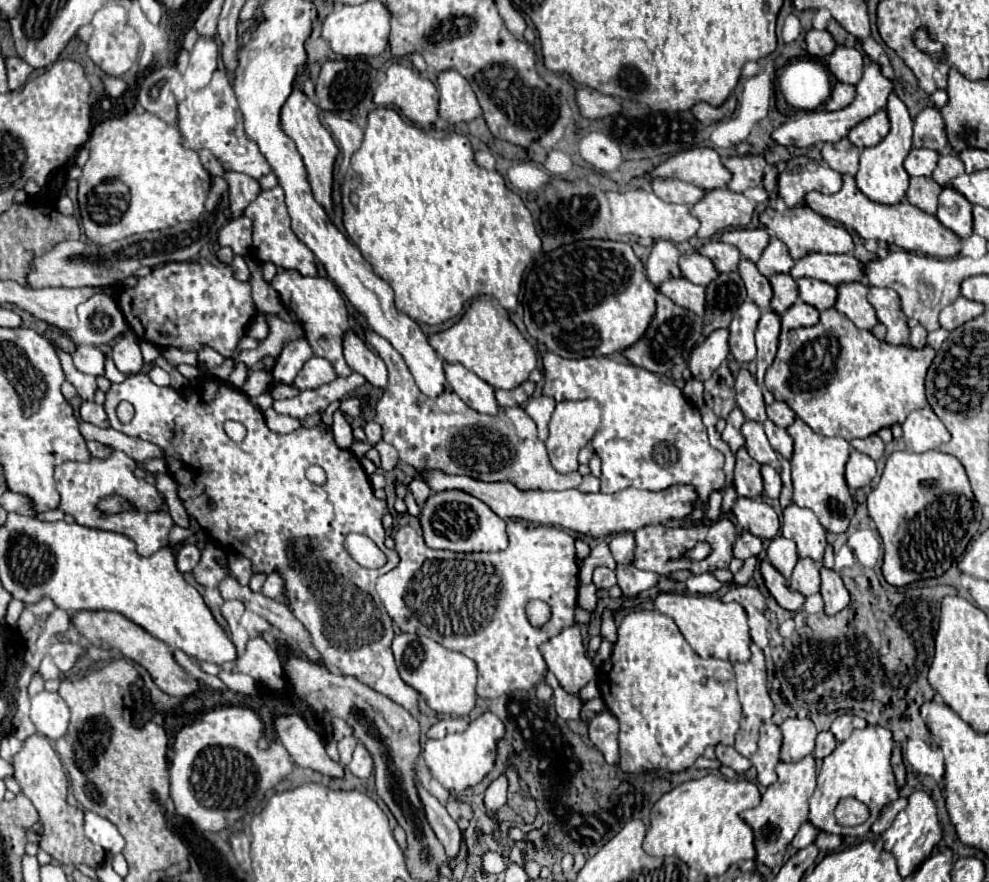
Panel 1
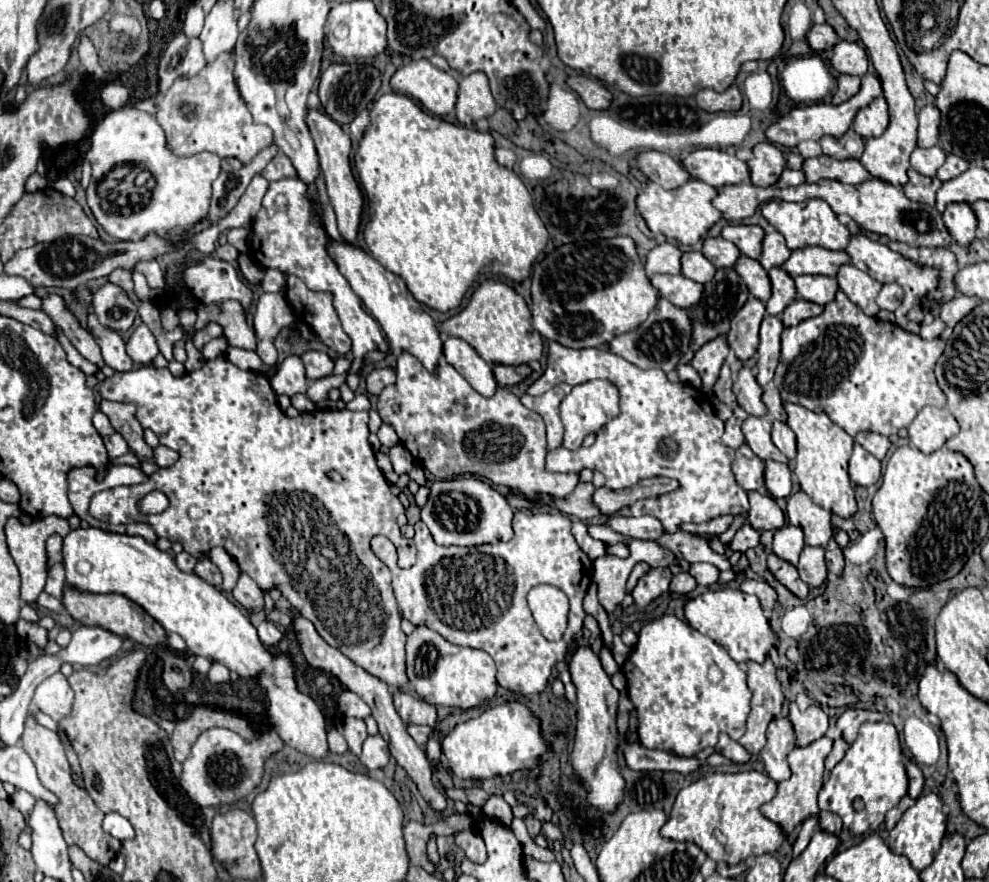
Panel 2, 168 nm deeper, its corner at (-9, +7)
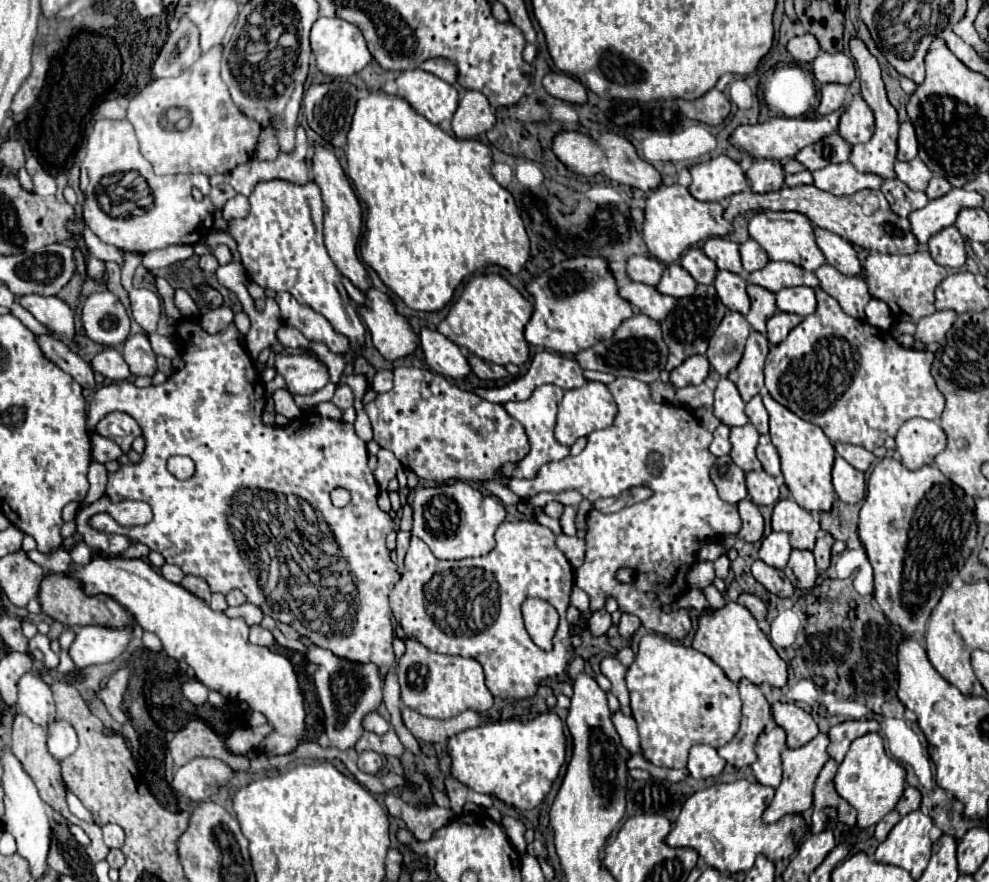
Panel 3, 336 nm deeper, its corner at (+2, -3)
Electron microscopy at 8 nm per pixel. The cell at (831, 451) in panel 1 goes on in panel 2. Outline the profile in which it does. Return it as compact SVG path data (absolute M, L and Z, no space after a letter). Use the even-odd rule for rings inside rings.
M784 402L784 410L788 414L786 424L794 430L798 442L798 456L796 456L796 478L800 488L822 508L850 518L856 512L854 500L854 484L848 478L848 458L852 454L854 438L848 436L840 426L836 426L826 414L816 414L806 410L800 404Z

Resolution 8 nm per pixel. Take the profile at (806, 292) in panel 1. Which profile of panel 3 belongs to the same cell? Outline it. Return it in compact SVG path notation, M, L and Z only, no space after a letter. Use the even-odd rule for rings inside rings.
M809 286L785 288L785 290L779 290L775 296L777 296L777 308L783 312L807 316L807 314L813 314L817 308L815 290Z

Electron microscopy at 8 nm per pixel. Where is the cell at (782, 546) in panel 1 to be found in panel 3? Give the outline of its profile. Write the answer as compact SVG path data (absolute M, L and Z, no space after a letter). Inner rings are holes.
M771 532L763 544L761 544L761 550L759 550L759 558L773 566L773 568L779 568L783 570L787 566L787 560L789 560L789 554L791 554L791 544L789 544L789 536L787 534L781 534L781 532Z

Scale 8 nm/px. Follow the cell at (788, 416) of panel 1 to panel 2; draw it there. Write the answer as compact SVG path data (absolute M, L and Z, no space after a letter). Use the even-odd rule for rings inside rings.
M770 384L770 386L766 386L766 388L764 388L762 402L766 404L768 414L770 414L774 420L786 422L786 412L784 412L784 406L782 406L782 398L780 398L778 388L776 388L774 384Z

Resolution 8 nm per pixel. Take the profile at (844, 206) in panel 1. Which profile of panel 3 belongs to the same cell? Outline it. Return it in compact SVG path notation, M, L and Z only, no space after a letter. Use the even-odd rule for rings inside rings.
M783 186L777 192L767 192L767 194L755 194L751 190L737 192L729 196L729 206L725 208L723 216L727 220L733 220L737 214L745 214L749 210L791 210L791 212L801 212L805 214L815 226L825 228L833 234L839 234L841 238L849 240L855 246L867 248L867 250L877 250L877 252L887 252L887 254L915 254L921 246L911 232L909 218L901 218L895 214L881 194L881 190L861 190L853 196L833 196L829 192L823 192L815 186L795 186L787 188Z

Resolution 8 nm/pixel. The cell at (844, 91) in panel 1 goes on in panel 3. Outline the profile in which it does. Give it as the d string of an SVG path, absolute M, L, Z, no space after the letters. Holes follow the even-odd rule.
M823 84L821 86L821 104L819 114L831 114L833 110L841 108L847 96L847 86L843 84Z

